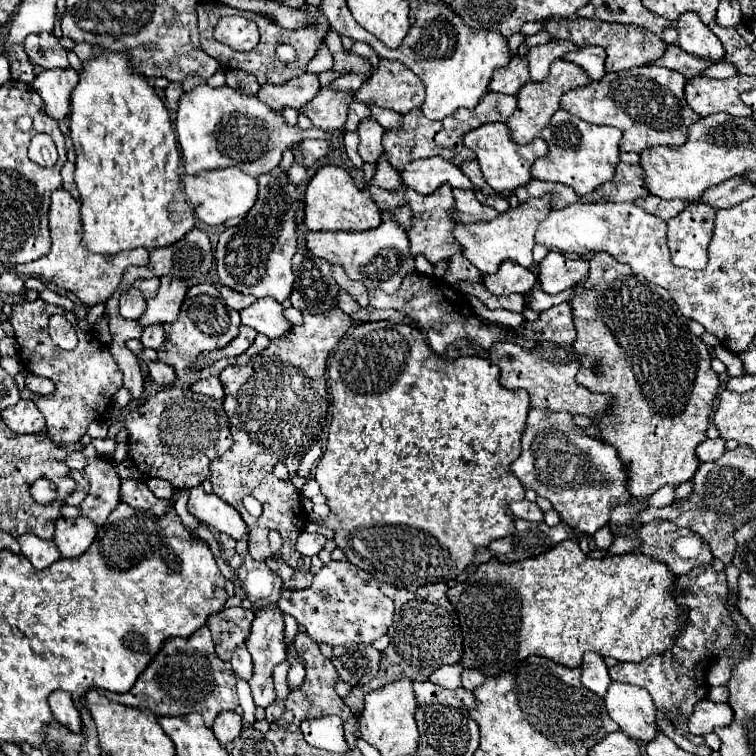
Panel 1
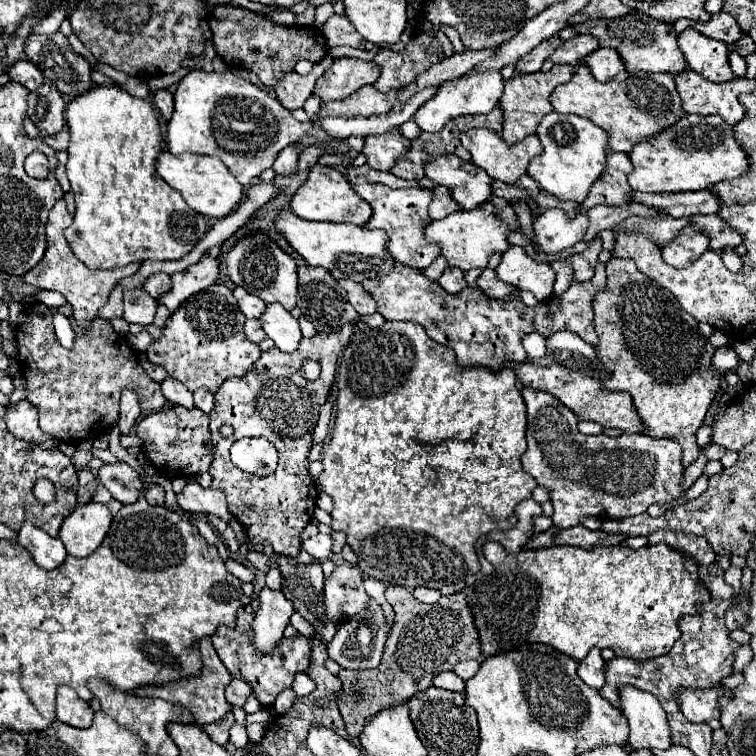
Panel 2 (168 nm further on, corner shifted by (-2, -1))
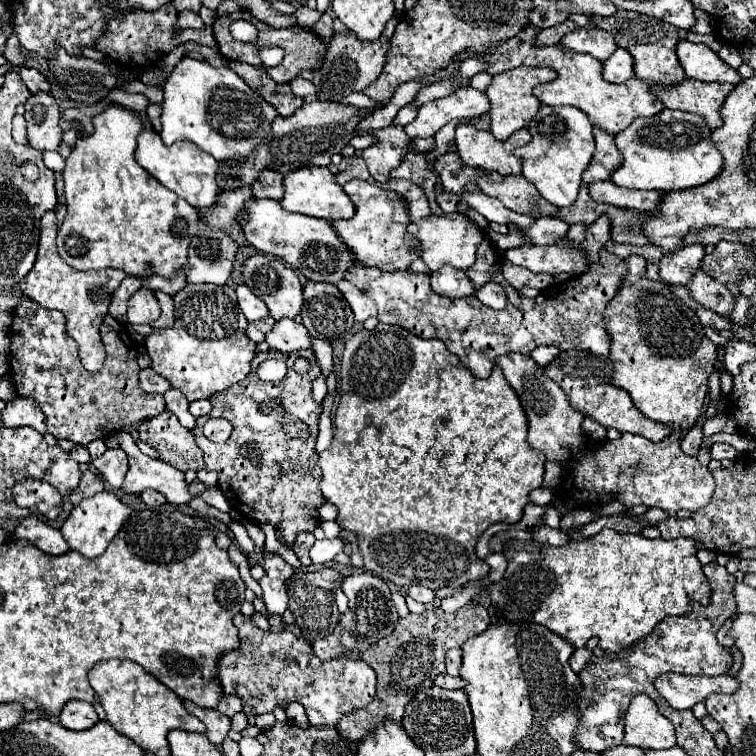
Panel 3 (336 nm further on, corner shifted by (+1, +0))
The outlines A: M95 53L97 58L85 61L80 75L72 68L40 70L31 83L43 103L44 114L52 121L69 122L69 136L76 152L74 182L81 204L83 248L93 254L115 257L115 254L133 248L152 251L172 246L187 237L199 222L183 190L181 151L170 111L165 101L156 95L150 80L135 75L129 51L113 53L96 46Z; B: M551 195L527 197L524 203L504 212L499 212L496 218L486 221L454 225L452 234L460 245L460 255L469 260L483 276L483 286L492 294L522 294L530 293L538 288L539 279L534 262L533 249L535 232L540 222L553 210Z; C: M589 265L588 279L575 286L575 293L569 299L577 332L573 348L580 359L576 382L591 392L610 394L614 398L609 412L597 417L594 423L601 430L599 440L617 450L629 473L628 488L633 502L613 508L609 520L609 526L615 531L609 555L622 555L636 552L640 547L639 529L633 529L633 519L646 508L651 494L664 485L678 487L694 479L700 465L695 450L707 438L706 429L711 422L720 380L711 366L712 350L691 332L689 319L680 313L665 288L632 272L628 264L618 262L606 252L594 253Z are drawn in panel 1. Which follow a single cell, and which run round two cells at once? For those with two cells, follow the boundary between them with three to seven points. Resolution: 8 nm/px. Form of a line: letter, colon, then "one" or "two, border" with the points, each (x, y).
A: two, border (79, 75), (78, 81), (69, 95), (68, 119)
B: two, border (535, 270), (508, 259), (503, 261), (493, 274), (484, 275)
C: one

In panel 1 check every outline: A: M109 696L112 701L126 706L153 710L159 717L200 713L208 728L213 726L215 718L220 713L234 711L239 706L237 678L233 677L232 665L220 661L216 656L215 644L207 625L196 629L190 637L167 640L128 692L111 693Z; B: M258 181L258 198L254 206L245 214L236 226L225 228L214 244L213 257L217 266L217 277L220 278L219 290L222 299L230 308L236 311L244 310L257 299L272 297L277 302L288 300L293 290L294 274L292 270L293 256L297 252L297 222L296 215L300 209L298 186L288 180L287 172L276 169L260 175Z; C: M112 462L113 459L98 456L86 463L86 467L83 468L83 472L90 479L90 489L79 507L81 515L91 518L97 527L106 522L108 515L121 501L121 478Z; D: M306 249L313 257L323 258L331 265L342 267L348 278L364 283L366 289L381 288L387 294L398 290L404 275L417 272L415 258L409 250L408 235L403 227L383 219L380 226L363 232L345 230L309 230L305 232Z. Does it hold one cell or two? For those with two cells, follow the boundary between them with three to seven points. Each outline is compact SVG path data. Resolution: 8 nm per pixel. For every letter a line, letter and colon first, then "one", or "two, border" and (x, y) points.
A: one
B: two, border (220, 285), (223, 284), (241, 293), (251, 294), (256, 299)
C: one
D: one

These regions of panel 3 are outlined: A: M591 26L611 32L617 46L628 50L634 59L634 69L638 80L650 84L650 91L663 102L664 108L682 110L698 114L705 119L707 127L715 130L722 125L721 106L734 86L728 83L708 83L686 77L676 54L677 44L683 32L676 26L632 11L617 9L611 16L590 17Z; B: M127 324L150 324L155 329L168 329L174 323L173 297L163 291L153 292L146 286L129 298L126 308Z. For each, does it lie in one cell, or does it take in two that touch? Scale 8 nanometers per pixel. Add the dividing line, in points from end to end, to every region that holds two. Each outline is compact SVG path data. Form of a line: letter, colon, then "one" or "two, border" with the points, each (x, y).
A: two, border (686, 77), (678, 83), (655, 83), (650, 85)
B: two, border (154, 292), (153, 295), (158, 302), (160, 313), (150, 325)

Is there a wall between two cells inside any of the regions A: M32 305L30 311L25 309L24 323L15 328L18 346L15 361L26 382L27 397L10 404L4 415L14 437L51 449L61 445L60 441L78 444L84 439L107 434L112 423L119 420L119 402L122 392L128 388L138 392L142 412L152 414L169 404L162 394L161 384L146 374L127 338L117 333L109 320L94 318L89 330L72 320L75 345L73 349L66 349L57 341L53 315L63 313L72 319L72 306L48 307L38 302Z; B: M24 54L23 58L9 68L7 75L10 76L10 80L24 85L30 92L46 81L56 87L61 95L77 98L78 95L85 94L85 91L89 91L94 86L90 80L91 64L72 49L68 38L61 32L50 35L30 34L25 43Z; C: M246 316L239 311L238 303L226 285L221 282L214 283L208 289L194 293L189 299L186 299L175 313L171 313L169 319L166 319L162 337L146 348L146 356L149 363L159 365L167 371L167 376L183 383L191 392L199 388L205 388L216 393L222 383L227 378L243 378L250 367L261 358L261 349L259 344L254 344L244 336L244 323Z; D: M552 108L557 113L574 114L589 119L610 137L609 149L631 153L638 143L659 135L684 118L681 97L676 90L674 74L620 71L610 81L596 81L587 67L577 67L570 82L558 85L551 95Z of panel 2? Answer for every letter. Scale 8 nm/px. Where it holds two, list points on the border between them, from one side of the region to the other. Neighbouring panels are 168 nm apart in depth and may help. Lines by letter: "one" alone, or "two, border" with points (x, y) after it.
A: two, border (25, 398), (37, 409), (38, 426), (58, 442)
B: two, border (24, 57), (37, 68), (44, 80)
C: one
D: one

